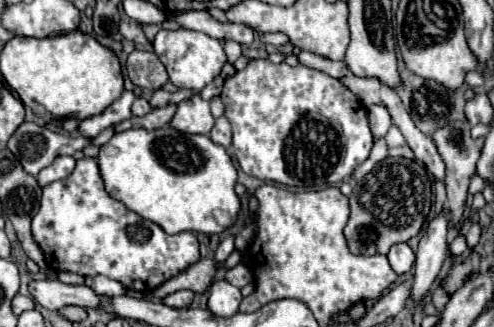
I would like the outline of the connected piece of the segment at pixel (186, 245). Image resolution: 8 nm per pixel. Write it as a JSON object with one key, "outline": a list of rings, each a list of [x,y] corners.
{"outline":[[[83,157],[81,161],[77,161],[77,167],[69,177],[43,187],[41,207],[31,221],[31,231],[51,269],[77,273],[81,277],[105,275],[109,279],[123,283],[123,287],[141,293],[157,289],[161,283],[179,275],[181,271],[199,261],[199,243],[191,231],[169,235],[159,225],[139,217],[137,213],[129,211],[123,203],[109,197],[109,193],[103,189],[99,165],[91,157]]]}

